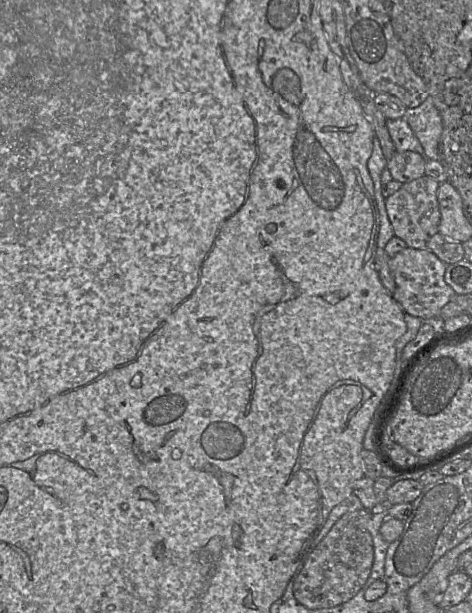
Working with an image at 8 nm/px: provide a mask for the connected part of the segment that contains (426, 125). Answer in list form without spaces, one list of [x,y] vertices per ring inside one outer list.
[[[431,96],[419,106],[407,108],[402,117],[424,149],[424,157],[440,160],[439,143],[443,131],[442,118]]]

